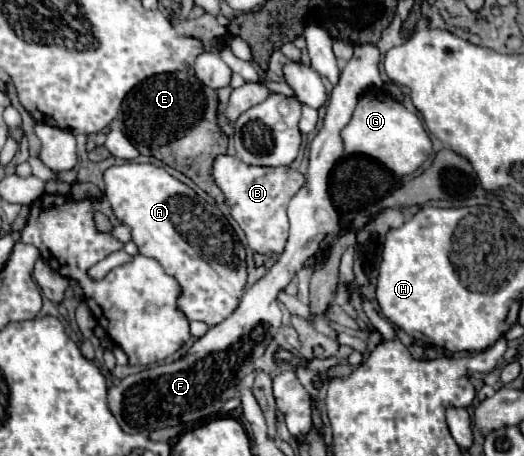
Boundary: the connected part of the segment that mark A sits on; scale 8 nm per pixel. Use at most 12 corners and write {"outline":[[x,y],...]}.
{"outline":[[155,164],[103,174],[143,256],[209,326],[237,308],[245,248]]}

